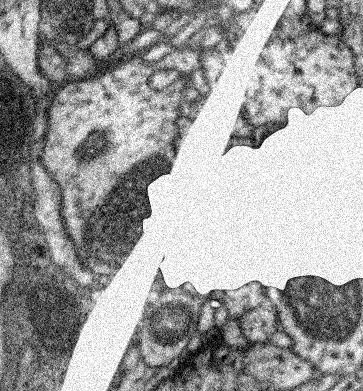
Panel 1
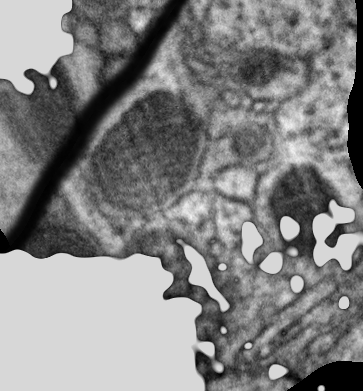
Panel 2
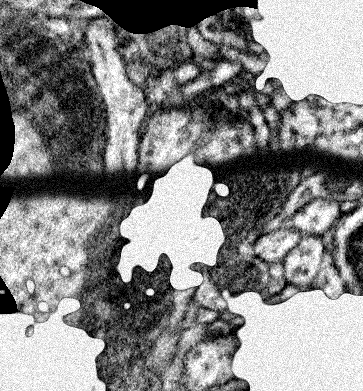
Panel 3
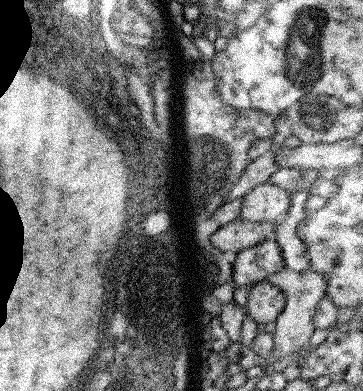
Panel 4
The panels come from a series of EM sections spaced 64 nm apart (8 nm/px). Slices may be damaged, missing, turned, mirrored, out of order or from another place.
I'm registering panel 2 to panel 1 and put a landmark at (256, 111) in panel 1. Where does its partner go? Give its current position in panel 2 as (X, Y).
(235, 37)

